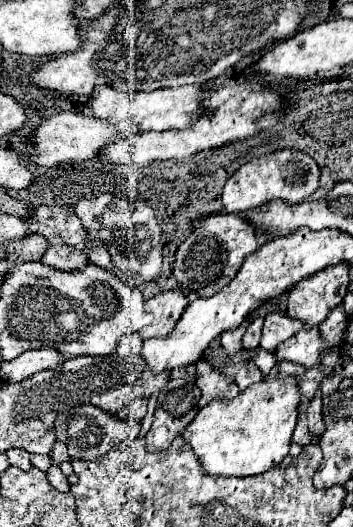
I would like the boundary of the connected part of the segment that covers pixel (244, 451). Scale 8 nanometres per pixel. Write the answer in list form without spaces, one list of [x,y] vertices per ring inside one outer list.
[[[279,374],[273,380],[261,380],[251,384],[249,388],[241,390],[239,396],[231,400],[215,400],[199,410],[195,420],[185,428],[183,436],[187,442],[191,442],[193,452],[201,460],[201,466],[211,476],[253,476],[267,472],[273,466],[279,466],[281,460],[289,454],[291,436],[297,424],[299,416],[299,386],[295,376],[283,376]]]

